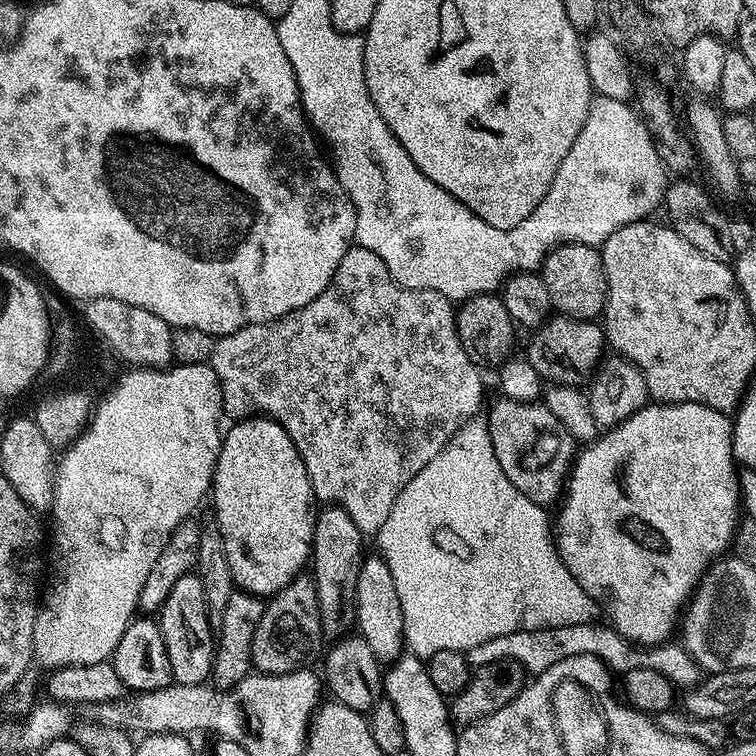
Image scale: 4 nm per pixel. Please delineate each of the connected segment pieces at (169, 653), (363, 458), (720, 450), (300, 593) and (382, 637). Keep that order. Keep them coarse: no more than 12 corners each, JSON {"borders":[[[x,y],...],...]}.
{"borders":[[[196,574],[158,609],[173,681],[205,683],[214,629]],[[349,246],[219,337],[224,416],[290,434],[365,534],[481,411],[453,301]],[[649,402],[577,451],[556,549],[636,646],[733,543],[732,420]],[[301,574],[265,603],[252,667],[309,663],[325,636],[316,581]],[[379,554],[360,561],[354,624],[381,665],[405,651],[402,602]]]}

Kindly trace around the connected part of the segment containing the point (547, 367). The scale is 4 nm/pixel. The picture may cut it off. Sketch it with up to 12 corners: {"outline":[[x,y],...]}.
{"outline":[[553,314],[526,357],[541,381],[580,386],[606,352],[596,320]]}

